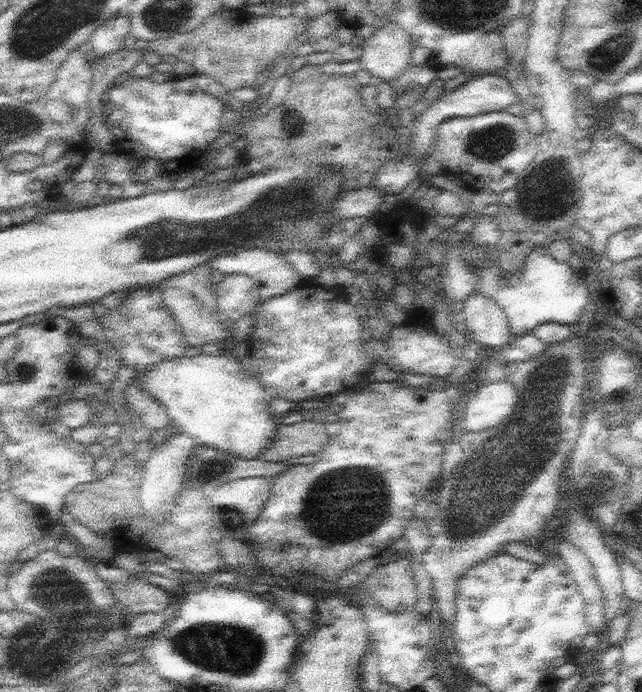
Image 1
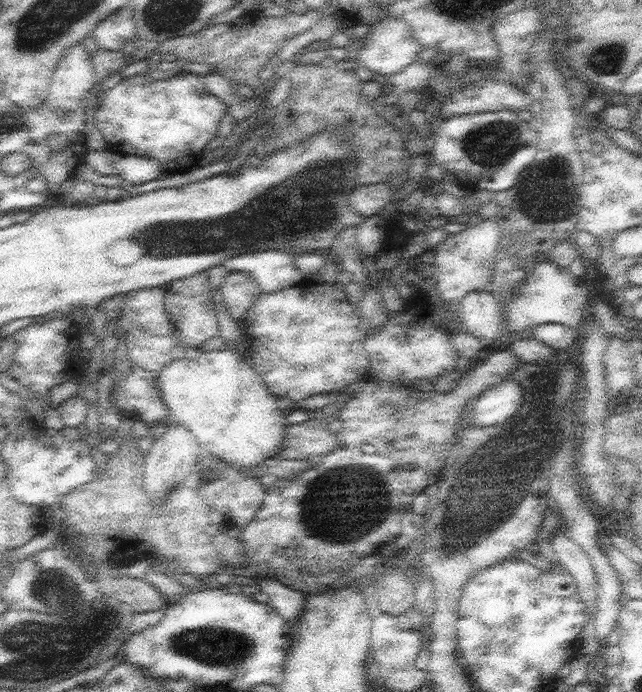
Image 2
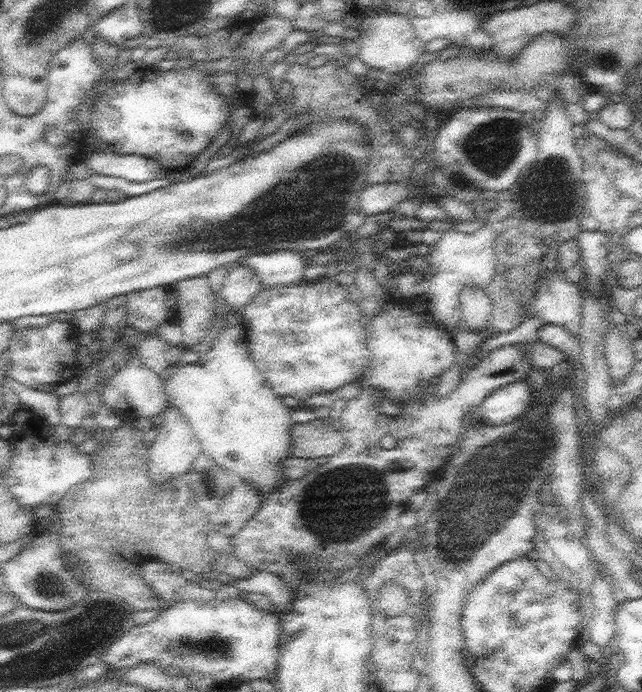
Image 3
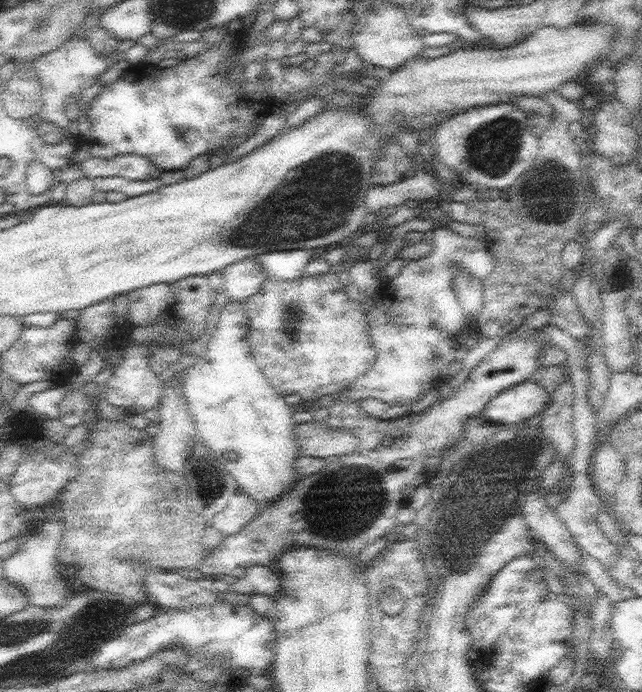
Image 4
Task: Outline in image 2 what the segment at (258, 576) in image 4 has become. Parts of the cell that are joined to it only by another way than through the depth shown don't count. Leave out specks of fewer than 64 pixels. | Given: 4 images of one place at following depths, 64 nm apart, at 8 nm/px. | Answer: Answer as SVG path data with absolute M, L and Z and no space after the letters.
M257 578L259 594L267 596L267 602L275 608L275 612L287 620L287 622L297 622L299 616L303 614L305 608L305 594L293 590L291 586L283 584L277 578Z

